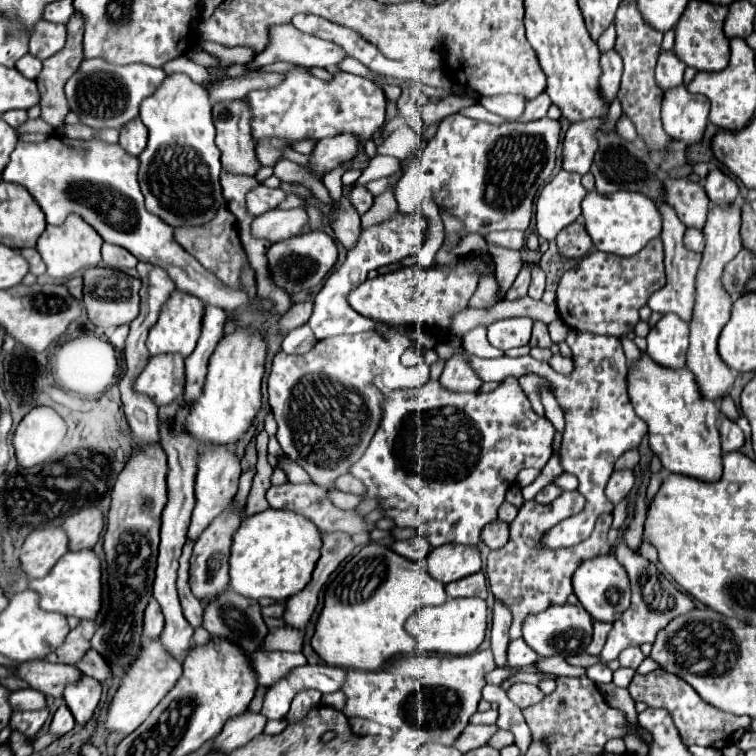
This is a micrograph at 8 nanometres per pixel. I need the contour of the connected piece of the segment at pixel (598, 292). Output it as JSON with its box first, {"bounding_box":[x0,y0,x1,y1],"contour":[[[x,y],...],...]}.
{"bounding_box":[557,239,665,337],"contour":[[[653,239],[649,241],[637,255],[633,257],[619,257],[619,255],[611,255],[611,253],[603,253],[603,251],[595,251],[591,255],[587,255],[585,259],[579,261],[577,267],[569,269],[557,287],[557,309],[559,309],[559,317],[561,321],[569,327],[569,329],[579,329],[579,331],[587,331],[587,333],[597,333],[597,335],[615,335],[615,337],[623,337],[629,331],[633,331],[633,327],[639,321],[639,309],[647,303],[649,295],[655,293],[657,289],[661,289],[665,285],[665,269],[663,269],[663,243],[661,239]]]}

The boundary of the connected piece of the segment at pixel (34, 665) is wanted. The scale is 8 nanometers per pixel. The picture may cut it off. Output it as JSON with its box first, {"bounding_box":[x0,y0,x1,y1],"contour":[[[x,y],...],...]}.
{"bounding_box":[11,659,81,697],"contour":[[[45,659],[21,663],[11,669],[13,669],[15,677],[23,679],[31,689],[41,691],[47,697],[61,697],[65,685],[69,681],[75,681],[81,675],[75,665],[49,663]]]}

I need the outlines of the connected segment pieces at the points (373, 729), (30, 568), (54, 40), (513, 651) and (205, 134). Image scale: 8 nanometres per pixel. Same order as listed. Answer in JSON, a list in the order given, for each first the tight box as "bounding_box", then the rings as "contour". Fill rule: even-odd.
[{"bounding_box":[349,717,381,735],"contour":[[[349,717],[349,727],[355,735],[379,735],[381,727],[373,721],[367,721],[367,719],[355,719],[355,717]]]},{"bounding_box":[21,527,69,577],"contour":[[[63,527],[35,529],[21,547],[21,569],[27,577],[43,577],[69,551],[69,537]]]},{"bounding_box":[29,21,67,59],"contour":[[[43,21],[37,27],[37,33],[33,33],[29,41],[29,53],[39,59],[47,59],[65,45],[65,35],[67,33],[63,25],[53,25],[53,23]]]},{"bounding_box":[507,639,537,667],"contour":[[[513,639],[507,647],[507,665],[519,667],[519,665],[531,665],[537,661],[537,653],[525,645],[525,641]]]},{"bounding_box":[139,75,225,227],"contour":[[[169,75],[161,89],[141,103],[139,117],[149,129],[149,143],[139,155],[139,185],[149,213],[171,227],[207,225],[217,211],[225,207],[211,109],[205,87],[193,83],[187,75]]]}]

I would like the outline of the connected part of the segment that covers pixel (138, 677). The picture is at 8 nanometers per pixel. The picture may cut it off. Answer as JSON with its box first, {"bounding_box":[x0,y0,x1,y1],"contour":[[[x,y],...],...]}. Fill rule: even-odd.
{"bounding_box":[105,639,181,735],"contour":[[[159,639],[145,643],[145,653],[141,653],[141,659],[137,659],[137,665],[133,665],[133,671],[125,673],[123,683],[109,705],[105,729],[109,733],[121,733],[121,735],[133,733],[149,717],[149,713],[157,707],[157,703],[173,689],[179,677],[181,677],[181,663],[173,661],[165,653],[165,649],[161,649]]]}

